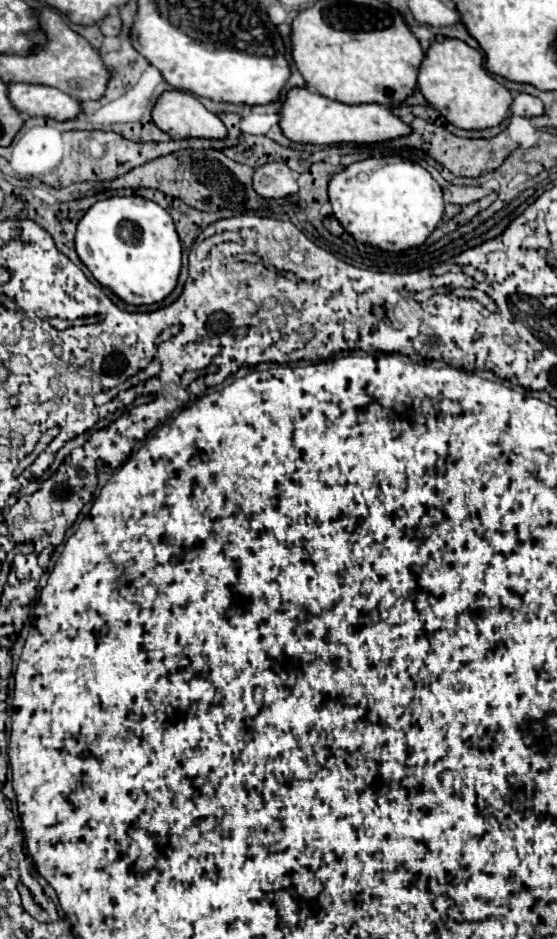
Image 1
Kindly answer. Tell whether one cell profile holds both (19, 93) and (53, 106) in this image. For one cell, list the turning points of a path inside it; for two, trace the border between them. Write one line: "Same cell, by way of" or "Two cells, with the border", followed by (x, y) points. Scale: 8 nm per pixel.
Same cell, by way of (35, 108)

